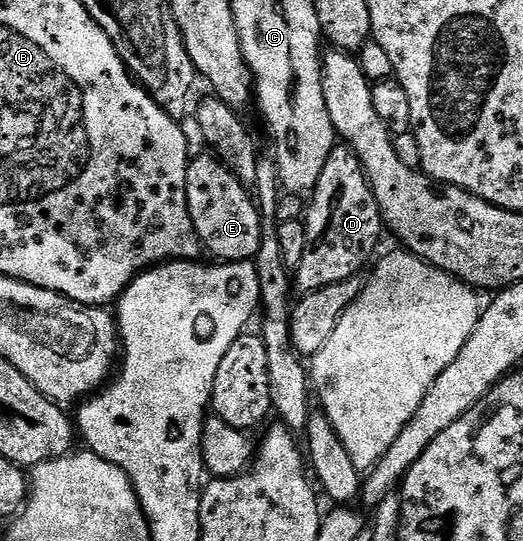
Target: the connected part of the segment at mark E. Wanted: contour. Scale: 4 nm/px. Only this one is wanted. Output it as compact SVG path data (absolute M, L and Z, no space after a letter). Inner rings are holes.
M204 153L190 161L187 172L187 204L202 247L225 264L256 259L261 243L261 217L254 195L245 191L246 183L240 182L220 158Z

